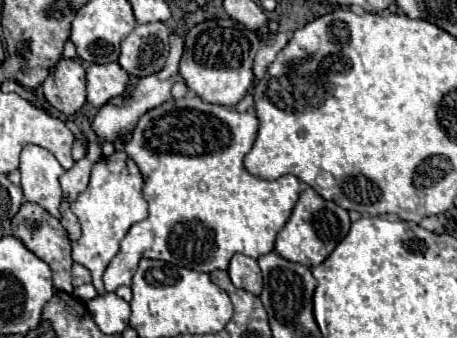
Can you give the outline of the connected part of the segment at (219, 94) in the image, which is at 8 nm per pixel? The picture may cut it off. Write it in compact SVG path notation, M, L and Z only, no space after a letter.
M212 19L194 25L184 43L184 55L180 61L180 75L188 89L192 89L202 101L224 107L234 107L252 85L252 63L260 49L258 35L232 19Z

